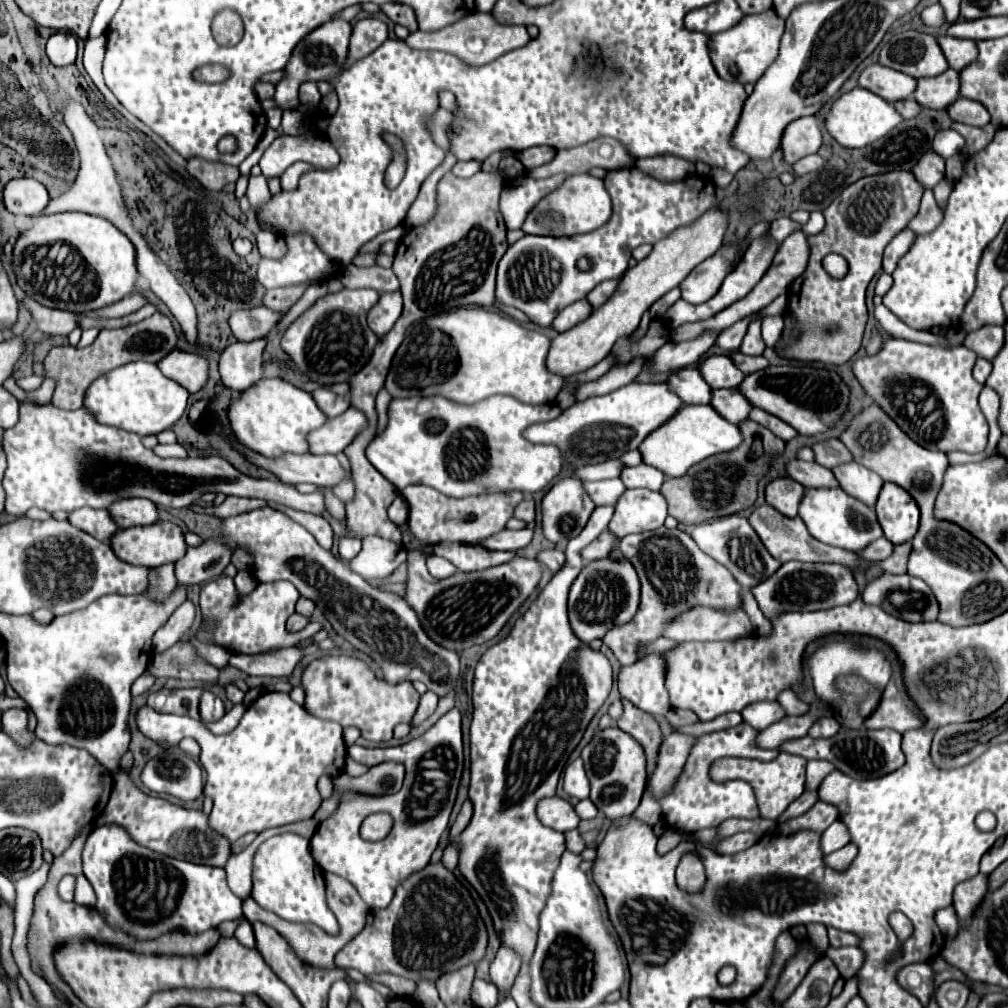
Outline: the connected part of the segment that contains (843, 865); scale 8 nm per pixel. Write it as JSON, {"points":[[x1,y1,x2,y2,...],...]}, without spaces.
{"points":[[846,844,844,848,824,856,824,864,828,868,834,868,836,872,844,872,844,870,848,870,848,866,852,864,854,858,856,858,856,846,854,844]]}

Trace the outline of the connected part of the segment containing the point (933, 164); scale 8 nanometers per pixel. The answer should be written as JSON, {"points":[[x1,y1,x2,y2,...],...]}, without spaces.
{"points":[[930,150,920,158,912,172,924,188,934,188,944,178,944,158,936,156,936,152]]}

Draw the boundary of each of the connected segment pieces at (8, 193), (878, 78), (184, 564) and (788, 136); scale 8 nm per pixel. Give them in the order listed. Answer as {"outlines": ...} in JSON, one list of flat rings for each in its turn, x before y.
{"outlines":[[[32,178,10,180,4,188,4,204,12,214,38,216,48,204,46,188]],[[872,64,860,74,862,88,872,90,874,94,878,94,880,98,884,98,886,102,892,102,892,104,898,100,912,98,916,84,918,84,916,78,906,76,898,70,890,70,880,64]],[[204,540,196,548,188,548,186,556,176,564,176,582,180,586,194,586,222,576,230,564,232,548,224,542]],[[804,116,788,124,782,136,782,152,784,160,794,164,800,158,818,152,822,146,822,132,824,132,824,116]]]}

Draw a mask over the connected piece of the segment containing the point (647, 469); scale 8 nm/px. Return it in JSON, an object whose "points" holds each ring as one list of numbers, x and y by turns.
{"points":[[638,464,634,468,624,468,620,478,628,488,648,488,648,490,660,490,666,480,664,472,660,472,652,466,646,466,646,464]]}

